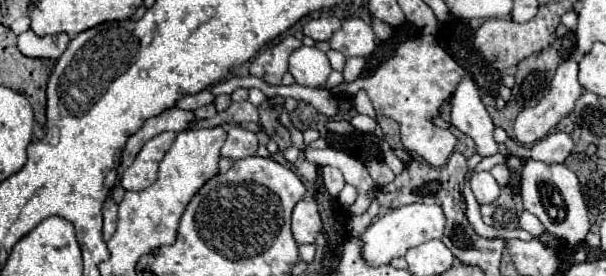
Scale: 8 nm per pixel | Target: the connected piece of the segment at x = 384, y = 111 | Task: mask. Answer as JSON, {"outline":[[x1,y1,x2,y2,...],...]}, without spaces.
{"outline":[[420,36,402,42,396,48,396,54,390,60,386,60,372,76,358,78,354,82,342,82,336,88,332,88,332,92,356,96,358,90,364,90,372,100,376,114,390,118,392,110,392,118,400,122,400,138,404,148,408,152,416,152,428,164,440,168,454,152,456,138,450,130,438,128,430,120,438,116,440,104,444,104,448,96,456,90,456,86,462,82,462,76,466,76,466,72,444,48,436,44,432,36]]}

